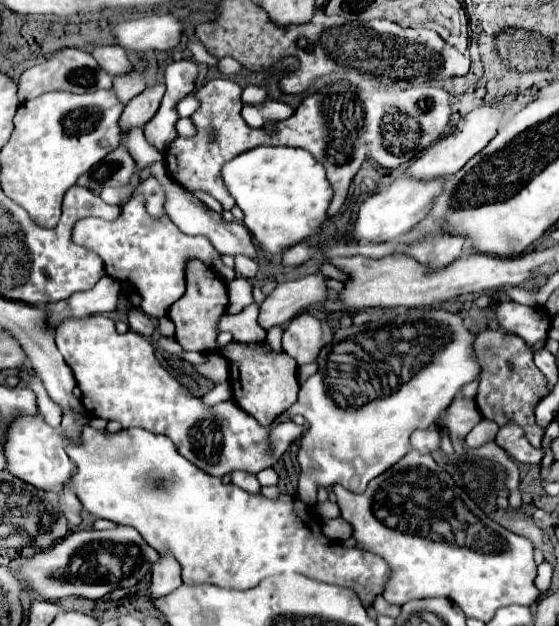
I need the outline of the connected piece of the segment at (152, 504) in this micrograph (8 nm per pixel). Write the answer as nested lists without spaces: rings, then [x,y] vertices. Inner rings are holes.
[[[83,426],[79,440],[65,438],[65,450],[75,464],[71,486],[83,508],[95,518],[133,526],[159,554],[173,554],[173,558],[181,564],[181,578],[185,584],[207,582],[221,588],[247,590],[273,574],[297,572],[327,584],[347,586],[355,590],[363,606],[369,608],[373,606],[375,596],[383,594],[387,578],[391,578],[391,568],[383,562],[383,558],[361,548],[345,548],[343,544],[327,538],[321,530],[317,514],[311,508],[305,518],[305,504],[299,498],[281,494],[271,500],[263,494],[249,494],[235,484],[223,484],[221,478],[205,474],[195,464],[187,462],[167,436],[155,436],[141,428],[127,428],[109,434],[105,430]]]

